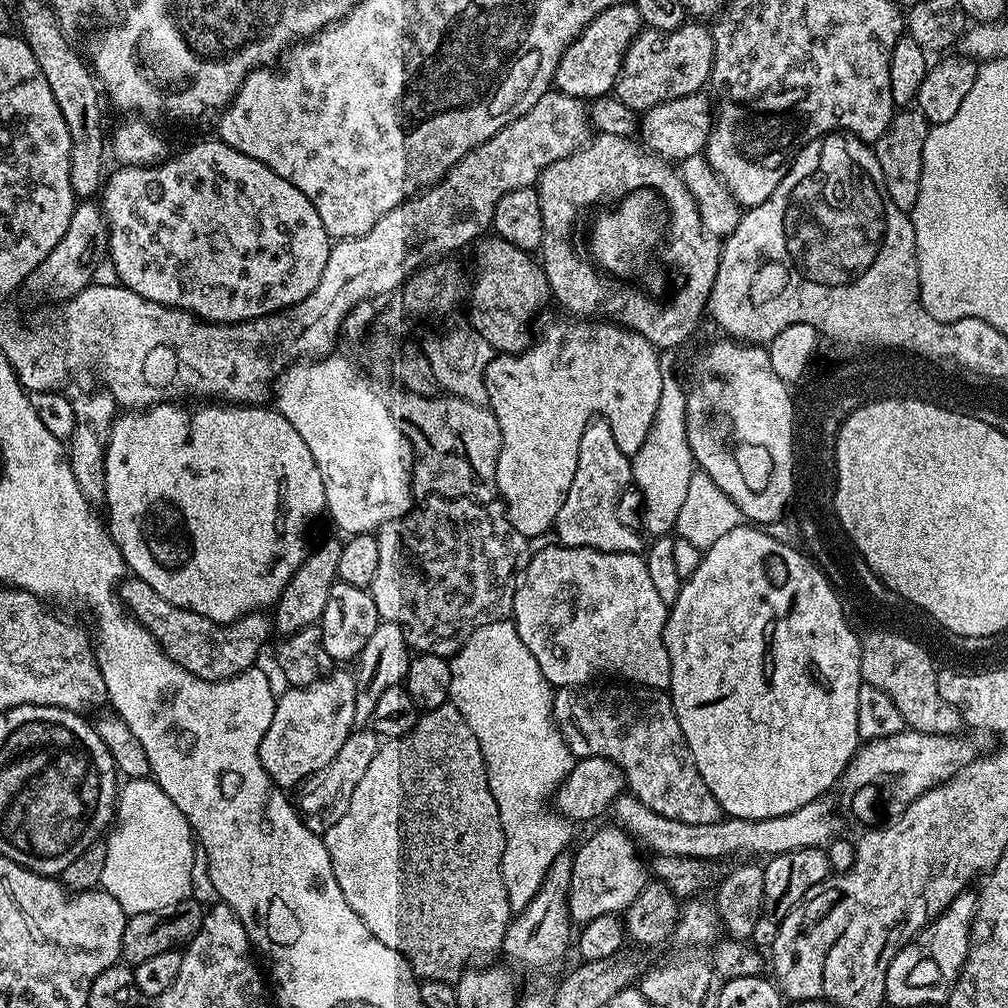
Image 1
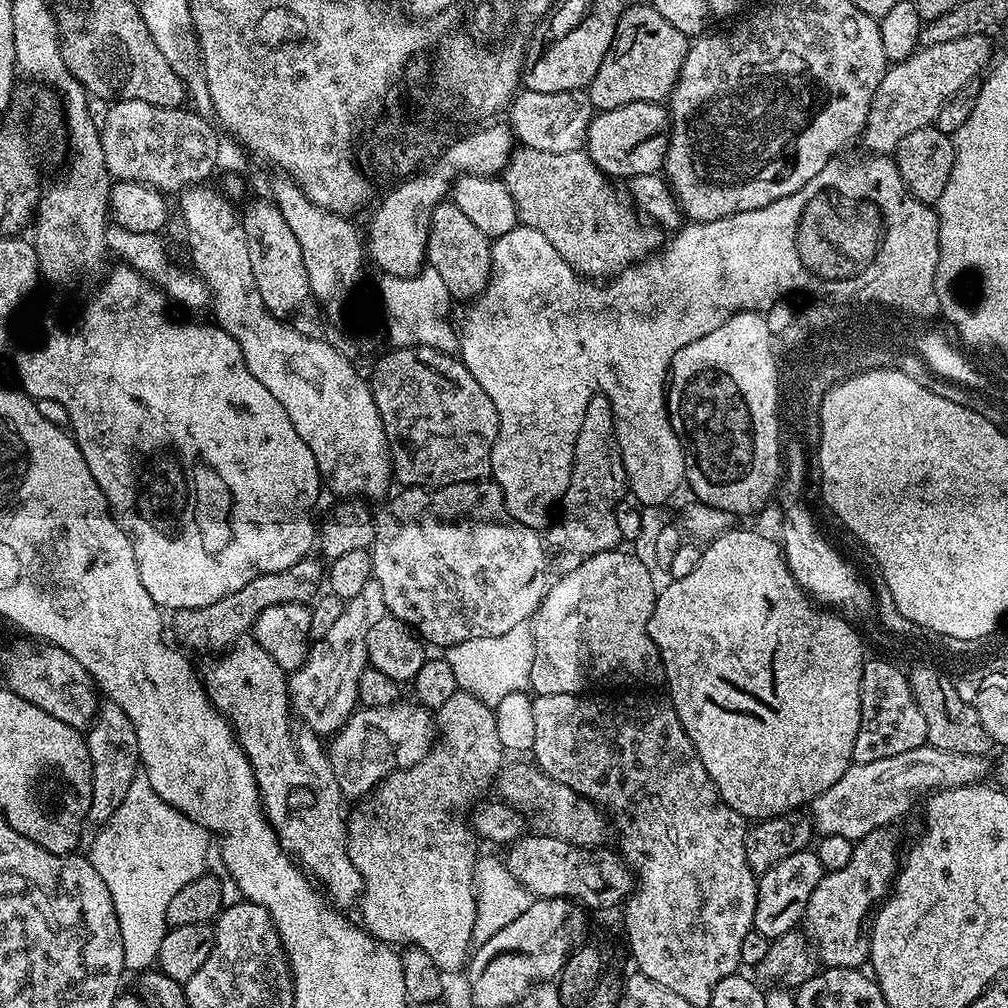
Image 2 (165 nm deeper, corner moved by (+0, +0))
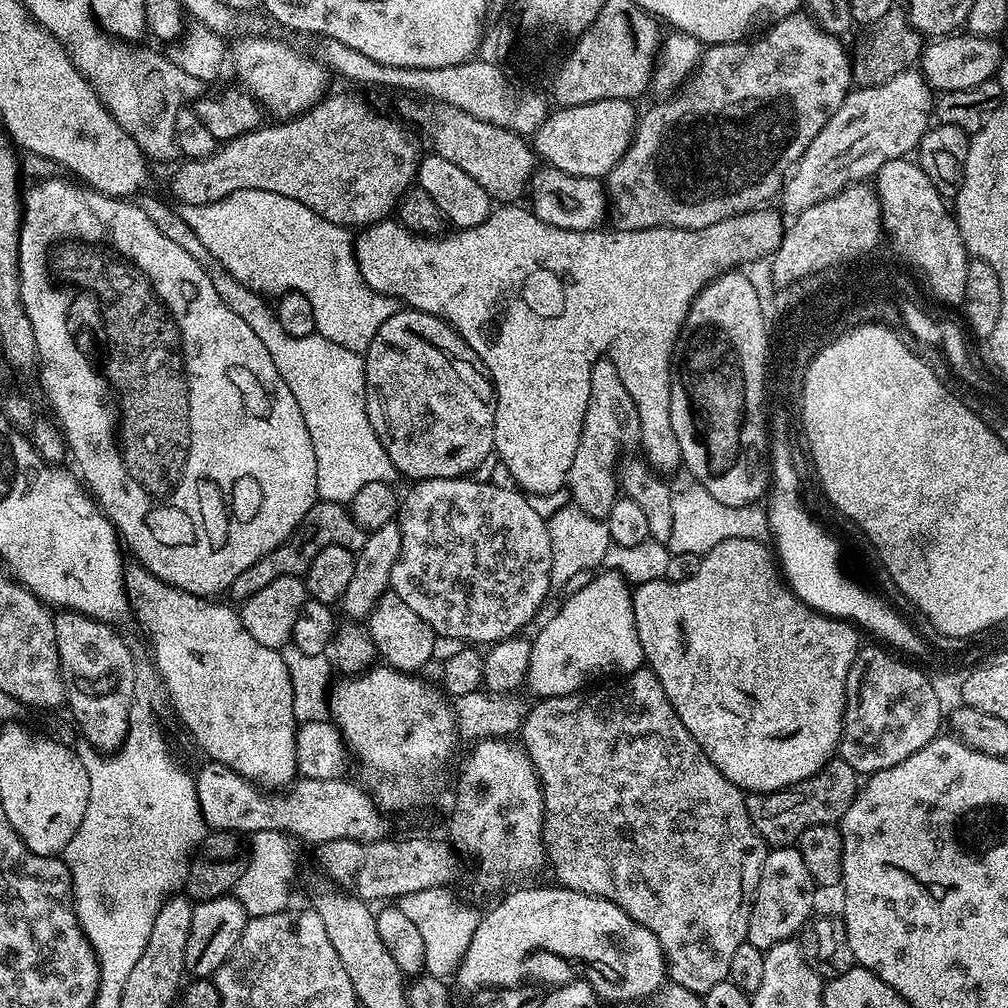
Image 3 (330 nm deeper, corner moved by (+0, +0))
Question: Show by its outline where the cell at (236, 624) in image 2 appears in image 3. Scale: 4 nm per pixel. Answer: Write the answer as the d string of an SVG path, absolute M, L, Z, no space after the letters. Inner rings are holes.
M320 500L297 524L300 525L297 528L295 525L291 529L291 538L285 540L283 544L279 544L274 550L270 550L270 554L258 558L258 562L254 562L254 566L242 570L242 574L238 574L238 578L234 578L230 595L237 602L249 600L251 596L258 594L258 590L262 590L262 586L270 586L270 582L275 582L278 578L303 577L314 562L314 558L318 558L318 554L326 546L343 544L359 550L366 539L364 529L359 528L352 521L351 511L344 504L336 504L333 500Z

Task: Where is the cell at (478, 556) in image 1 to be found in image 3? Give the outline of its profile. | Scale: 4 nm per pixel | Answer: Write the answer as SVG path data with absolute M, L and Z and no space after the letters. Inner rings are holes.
M434 478L433 480L421 480L411 485L412 489L408 493L403 493L402 499L398 504L398 523L400 526L400 533L402 534L402 546L400 552L396 555L396 561L392 567L392 583L390 585L391 591L398 594L398 598L402 598L402 602L406 602L406 606L410 606L410 610L415 610L418 613L418 618L426 618L426 622L434 629L437 636L449 636L450 638L458 638L461 642L469 642L473 645L480 645L480 642L486 642L485 645L492 645L495 642L505 641L507 638L513 637L519 628L524 627L530 623L536 616L536 611L540 608L540 603L543 602L547 596L550 596L551 586L551 548L550 548L550 534L548 533L548 521L543 520L538 516L533 501L529 499L523 491L517 490L515 487L503 488L491 482L483 484L480 480L472 480L476 478L457 478L455 480L443 480L442 478Z

